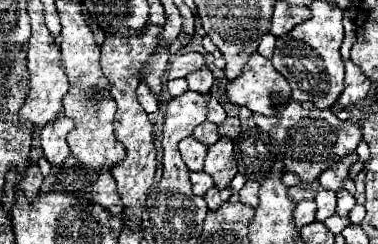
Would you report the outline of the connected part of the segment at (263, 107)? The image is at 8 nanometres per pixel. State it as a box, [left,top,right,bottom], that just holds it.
[226,52,290,116]

